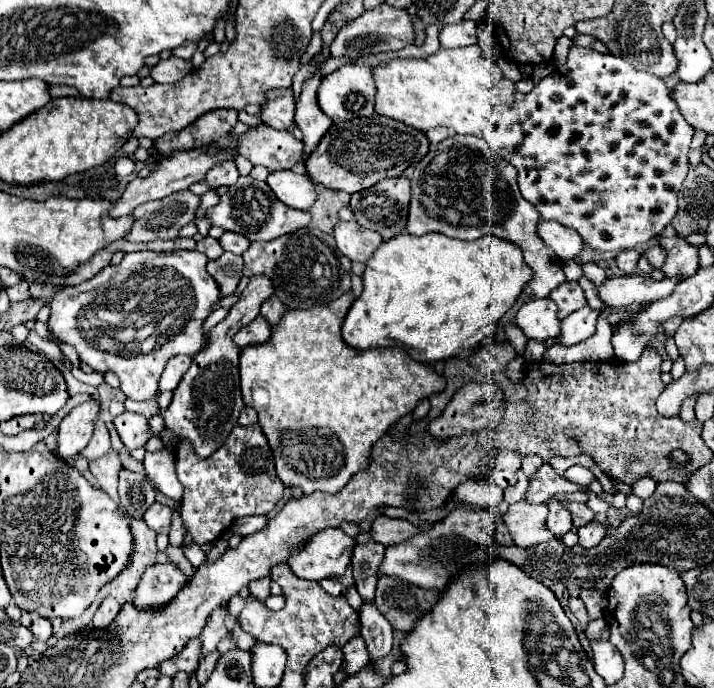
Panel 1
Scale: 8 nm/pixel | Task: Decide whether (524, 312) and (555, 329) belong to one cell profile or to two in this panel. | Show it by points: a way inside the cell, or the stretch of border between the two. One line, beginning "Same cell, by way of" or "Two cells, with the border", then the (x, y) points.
Same cell, by way of (536, 314)

